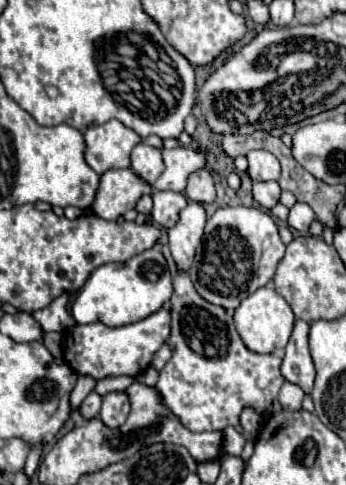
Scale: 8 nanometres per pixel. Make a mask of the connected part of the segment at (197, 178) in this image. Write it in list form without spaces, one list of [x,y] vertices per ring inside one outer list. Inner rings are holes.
[[[197,170],[189,176],[189,184],[185,190],[187,198],[193,202],[203,202],[203,204],[213,204],[217,200],[215,196],[215,180],[209,170]]]

